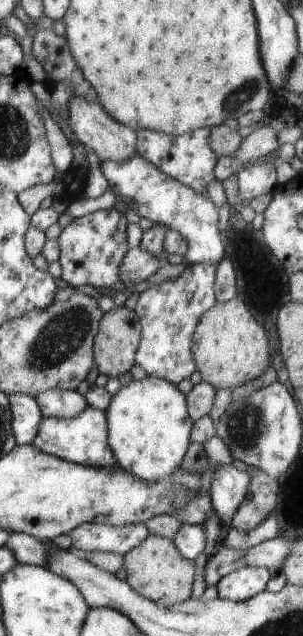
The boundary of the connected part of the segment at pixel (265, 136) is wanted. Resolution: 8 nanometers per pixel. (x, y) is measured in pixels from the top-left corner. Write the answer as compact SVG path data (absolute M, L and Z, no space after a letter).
M268 122L255 127L255 130L246 138L242 138L240 146L235 151L233 164L235 166L258 159L265 156L270 151L279 149L280 144L277 140L277 131L275 131Z

